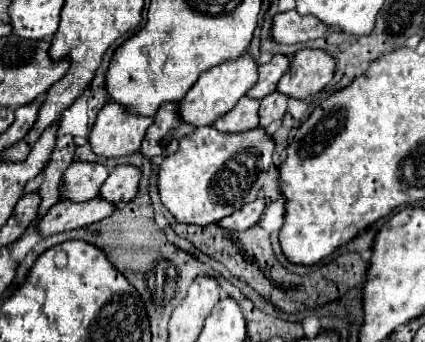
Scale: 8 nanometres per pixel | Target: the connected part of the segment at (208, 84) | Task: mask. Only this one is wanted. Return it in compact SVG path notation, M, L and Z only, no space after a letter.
M244 53L242 57L234 61L216 65L204 71L204 75L200 75L198 81L188 89L184 99L180 99L178 115L180 119L184 119L184 123L194 125L194 127L212 125L218 117L228 113L238 103L240 97L246 95L246 91L256 83L256 79L258 79L258 67L256 67L256 61L248 53Z

